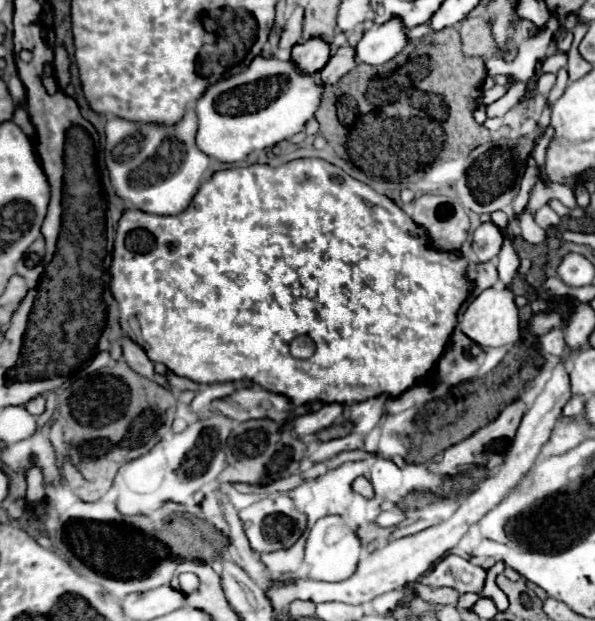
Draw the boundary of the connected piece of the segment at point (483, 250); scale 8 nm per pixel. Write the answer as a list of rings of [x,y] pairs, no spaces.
[[[483,223],[481,227],[477,227],[477,231],[473,233],[473,251],[477,255],[477,259],[481,263],[485,261],[491,261],[497,257],[497,253],[501,251],[501,245],[503,245],[503,233],[499,231],[497,225],[493,223]]]

